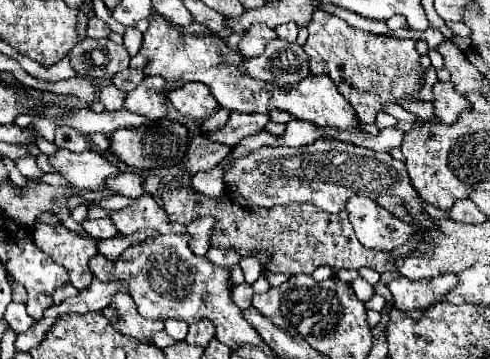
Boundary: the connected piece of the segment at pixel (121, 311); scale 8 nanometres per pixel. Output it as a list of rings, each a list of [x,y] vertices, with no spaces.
[[[114,293],[112,303],[102,309],[102,315],[112,323],[118,333],[134,337],[138,341],[150,343],[154,333],[164,329],[164,319],[144,319],[130,293]]]

